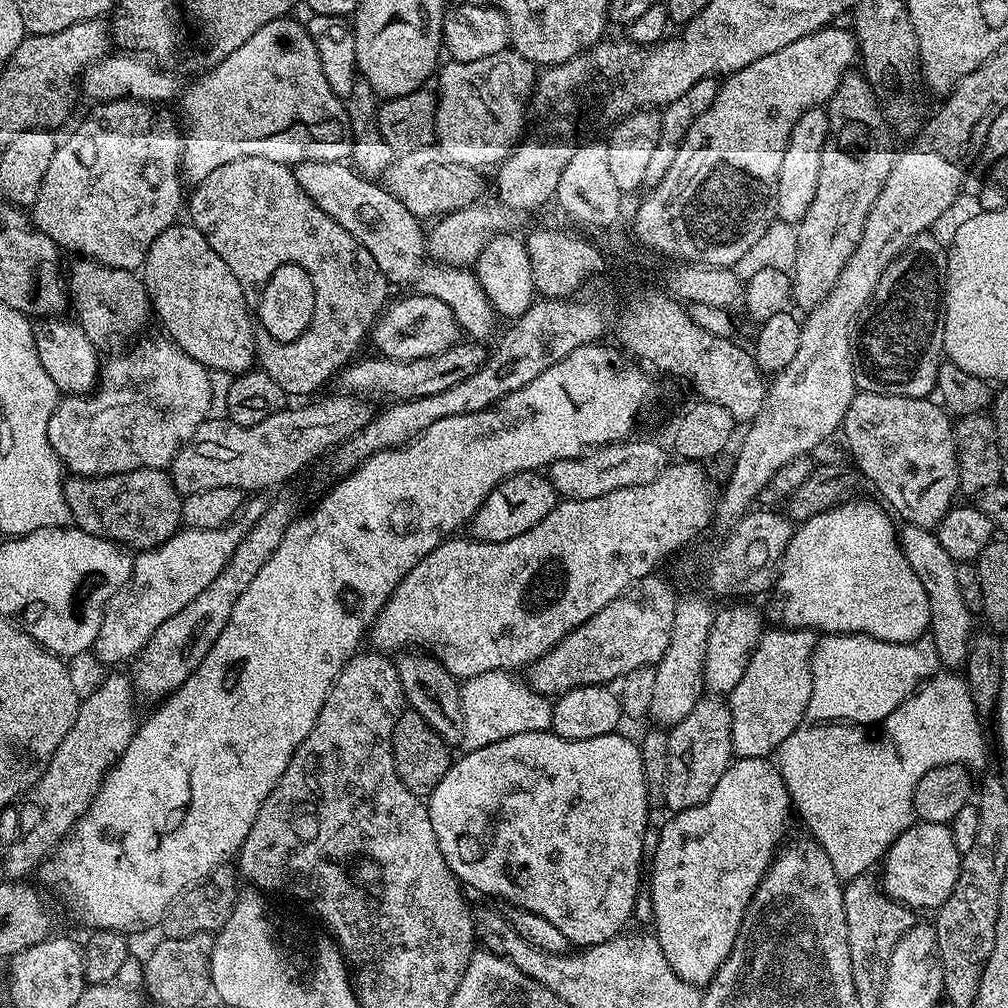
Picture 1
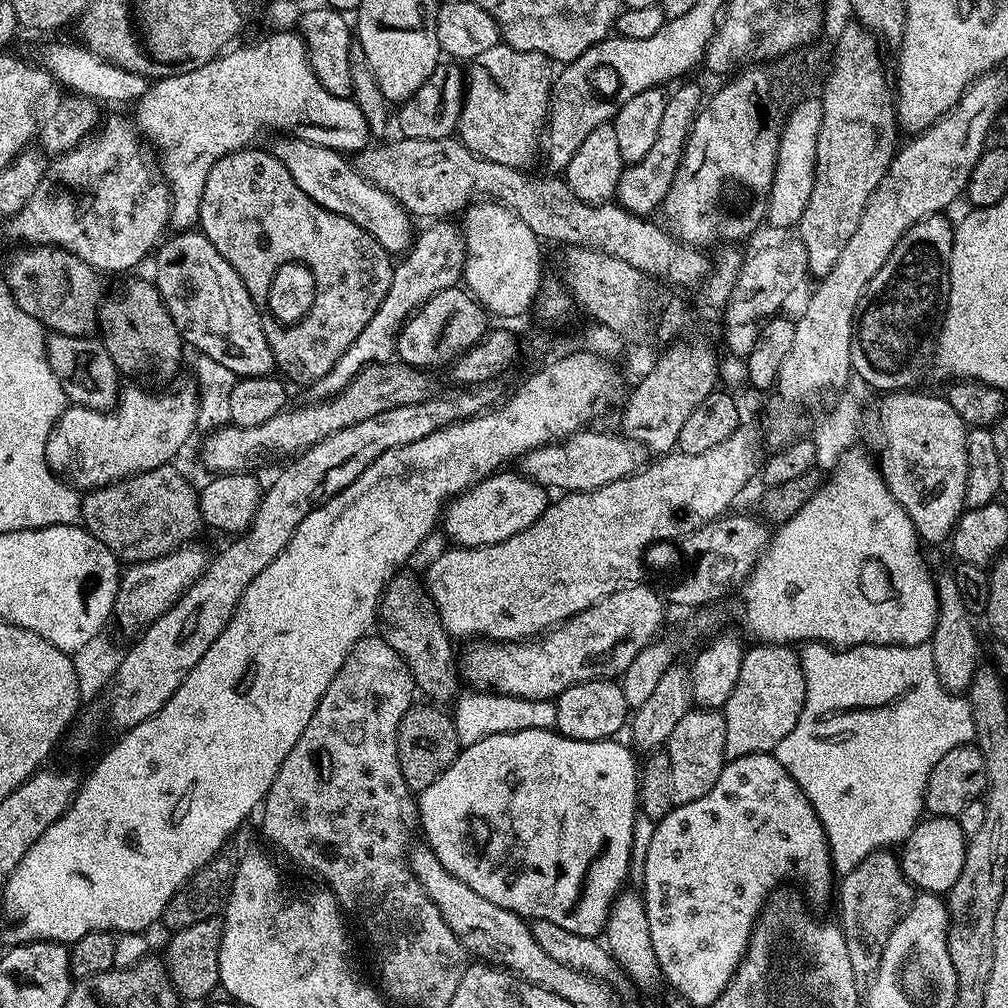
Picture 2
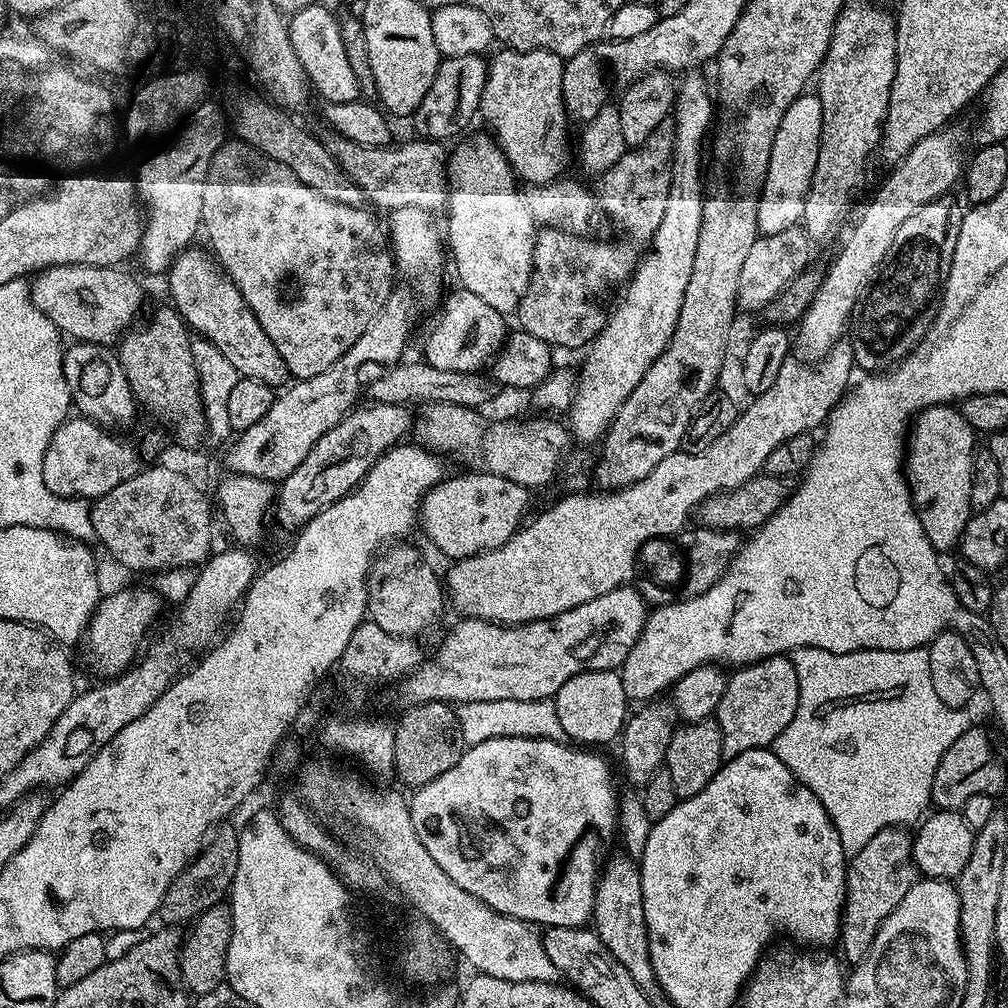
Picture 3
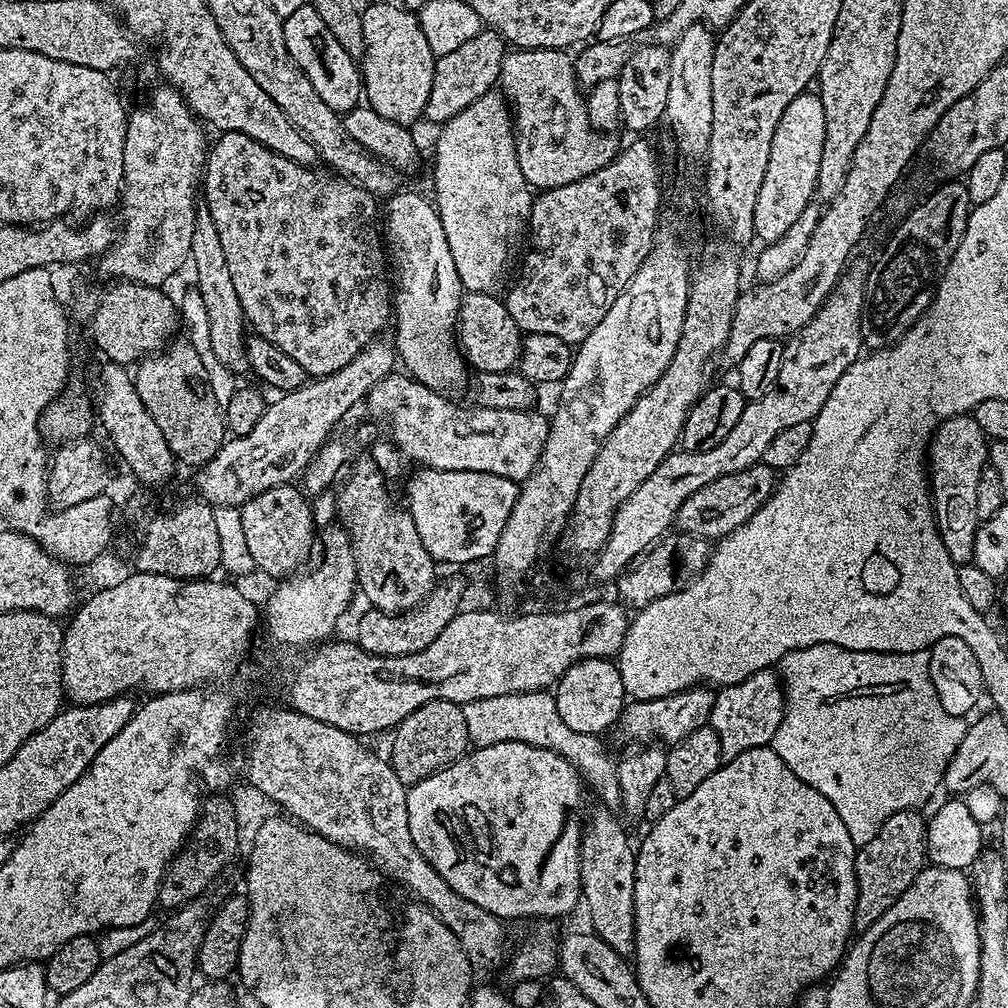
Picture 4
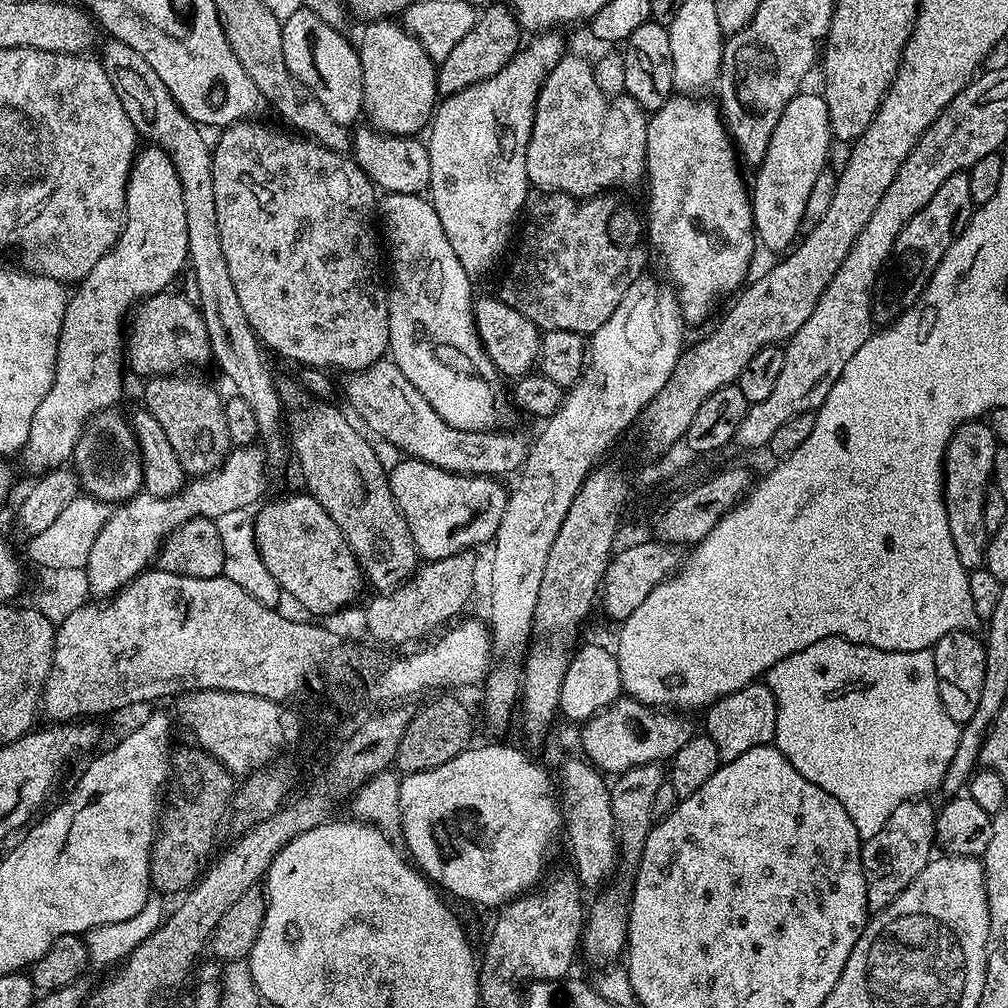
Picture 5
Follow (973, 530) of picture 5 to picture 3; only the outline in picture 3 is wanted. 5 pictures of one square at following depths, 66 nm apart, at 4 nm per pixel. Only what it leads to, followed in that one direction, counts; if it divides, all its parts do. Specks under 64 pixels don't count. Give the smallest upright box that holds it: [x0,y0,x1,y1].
[906,404,978,554]

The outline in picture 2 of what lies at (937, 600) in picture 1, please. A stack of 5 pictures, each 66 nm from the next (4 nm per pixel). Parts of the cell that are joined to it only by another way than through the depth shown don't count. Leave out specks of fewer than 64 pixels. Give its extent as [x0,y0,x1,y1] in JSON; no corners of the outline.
[931,571,982,694]

